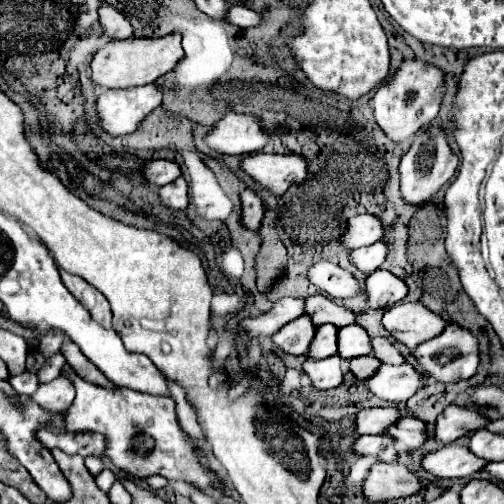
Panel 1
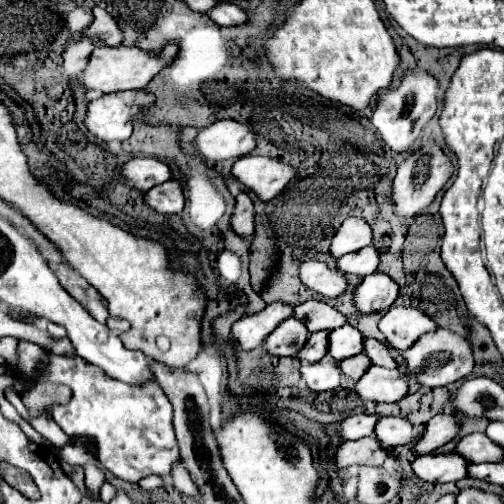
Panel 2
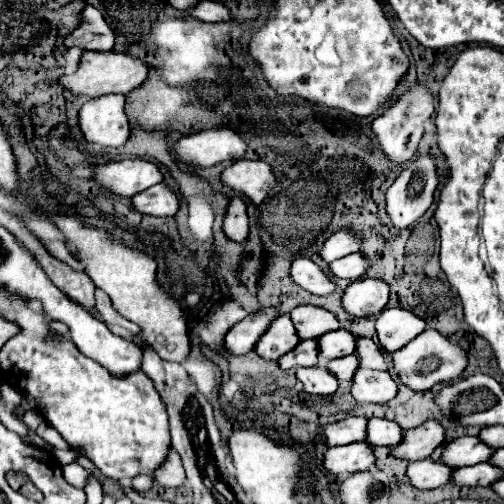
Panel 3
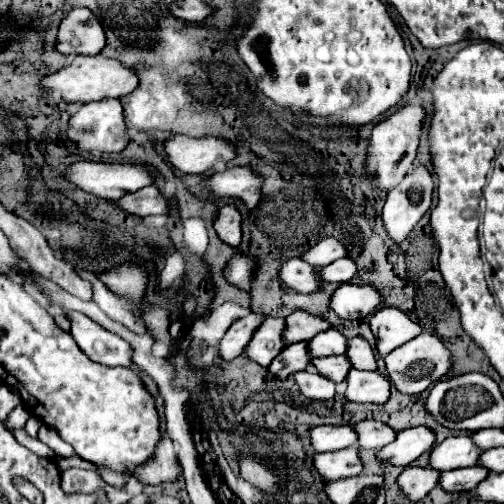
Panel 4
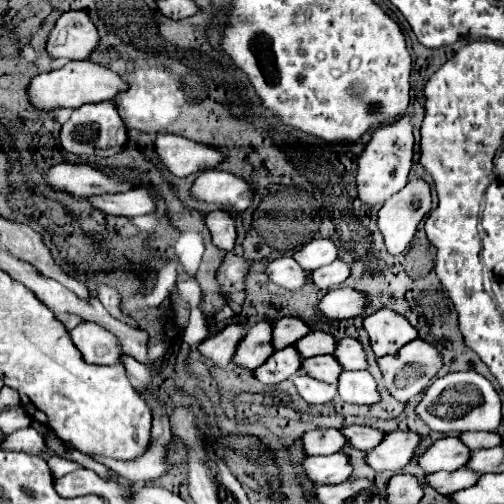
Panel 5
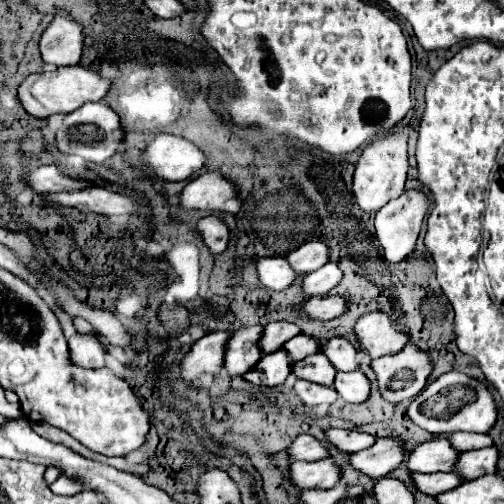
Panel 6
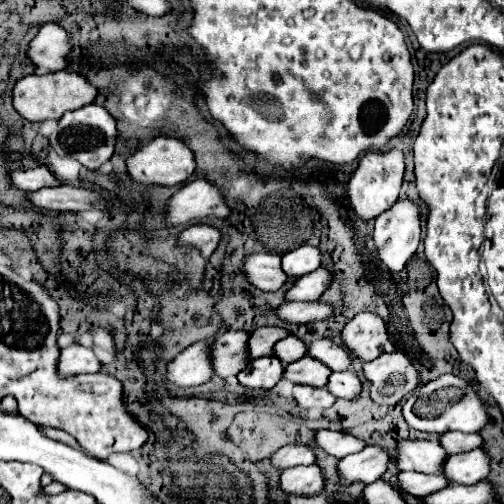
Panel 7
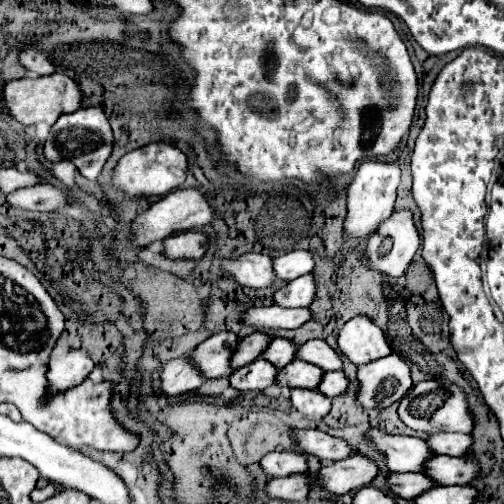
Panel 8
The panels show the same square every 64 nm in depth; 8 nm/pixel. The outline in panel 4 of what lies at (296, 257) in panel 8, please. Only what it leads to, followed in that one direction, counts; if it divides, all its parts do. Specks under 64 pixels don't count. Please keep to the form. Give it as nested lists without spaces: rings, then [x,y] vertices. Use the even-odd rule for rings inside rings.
[[[330,236],[330,238],[320,240],[316,246],[312,246],[302,256],[302,260],[312,264],[314,268],[320,268],[320,266],[328,266],[330,262],[334,262],[338,258],[344,258],[344,256],[348,256],[348,248],[338,238]]]

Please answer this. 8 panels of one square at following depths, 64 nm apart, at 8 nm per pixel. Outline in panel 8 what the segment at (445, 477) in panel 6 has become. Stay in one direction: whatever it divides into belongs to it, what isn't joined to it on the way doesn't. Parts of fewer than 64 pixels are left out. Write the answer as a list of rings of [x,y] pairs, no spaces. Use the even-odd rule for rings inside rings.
[[[422,472],[390,474],[388,484],[390,484],[390,490],[402,498],[416,498],[420,496],[420,492],[438,486],[438,484],[432,484],[432,478],[424,476]]]

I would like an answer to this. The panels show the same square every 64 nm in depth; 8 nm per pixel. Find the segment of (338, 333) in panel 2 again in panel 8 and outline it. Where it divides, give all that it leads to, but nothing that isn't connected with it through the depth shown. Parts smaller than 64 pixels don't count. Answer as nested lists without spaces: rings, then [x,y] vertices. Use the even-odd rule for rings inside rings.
[[[274,338],[266,352],[262,354],[262,358],[276,364],[276,368],[284,368],[296,358],[296,344],[290,342],[288,338]]]

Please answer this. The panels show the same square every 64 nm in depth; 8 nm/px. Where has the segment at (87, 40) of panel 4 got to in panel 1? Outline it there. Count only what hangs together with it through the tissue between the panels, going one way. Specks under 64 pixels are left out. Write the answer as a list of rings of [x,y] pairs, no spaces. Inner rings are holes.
[[[106,4],[98,8],[98,14],[100,14],[100,26],[104,28],[104,34],[110,34],[114,40],[124,40],[134,34],[132,24],[118,8]]]

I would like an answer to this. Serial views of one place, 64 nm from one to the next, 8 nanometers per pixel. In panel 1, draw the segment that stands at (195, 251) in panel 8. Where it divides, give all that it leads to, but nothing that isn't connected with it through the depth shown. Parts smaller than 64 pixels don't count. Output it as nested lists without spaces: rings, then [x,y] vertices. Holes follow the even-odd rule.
[[[244,190],[242,192],[242,222],[250,230],[258,230],[262,224],[262,218],[266,214],[266,206],[262,198],[254,190]]]

